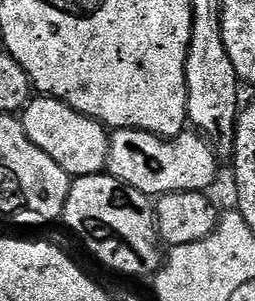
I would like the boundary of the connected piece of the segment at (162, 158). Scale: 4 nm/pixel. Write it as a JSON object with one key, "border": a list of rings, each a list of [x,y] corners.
{"border":[[[118,128],[109,137],[109,157],[105,163],[108,175],[139,190],[150,198],[176,192],[205,192],[217,180],[218,153],[196,130],[178,136],[156,136],[138,128]]]}

